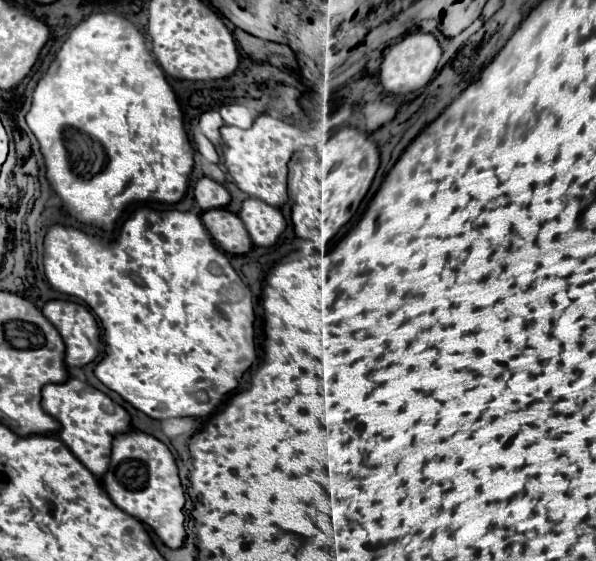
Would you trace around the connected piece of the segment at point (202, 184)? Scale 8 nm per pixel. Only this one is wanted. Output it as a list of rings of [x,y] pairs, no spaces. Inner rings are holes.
[[[202,177],[198,179],[196,187],[194,187],[194,199],[200,205],[200,209],[208,211],[208,209],[216,209],[216,207],[226,207],[230,201],[230,193],[224,189],[224,185]]]

